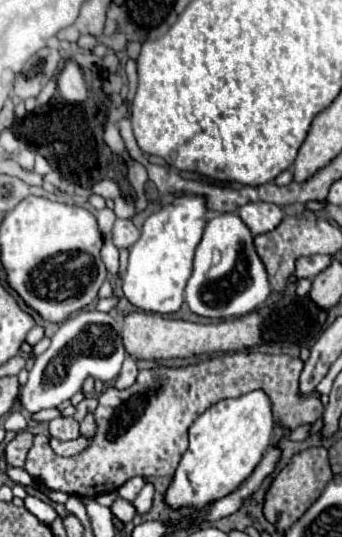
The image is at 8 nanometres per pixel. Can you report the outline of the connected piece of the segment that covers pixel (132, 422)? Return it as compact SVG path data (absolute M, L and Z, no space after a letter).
M224 353L224 355L216 355L216 357L206 357L206 361L200 361L200 363L196 363L196 365L188 365L188 367L142 369L140 375L138 375L138 379L136 379L136 383L134 383L132 387L122 389L122 391L116 389L116 387L108 387L106 391L100 393L100 397L98 397L98 407L96 407L96 411L94 411L94 421L96 421L98 429L96 429L96 435L94 435L92 445L90 445L88 449L84 449L84 451L78 455L78 459L76 459L76 457L56 457L56 453L54 453L54 451L50 449L50 445L48 445L48 439L46 439L44 435L36 435L36 437L34 437L34 445L32 445L32 449L28 451L26 467L24 467L24 469L26 469L32 477L40 479L40 481L42 481L46 487L50 487L50 489L64 491L64 493L68 493L68 495L90 497L90 499L98 497L100 493L114 493L114 491L118 491L128 479L132 479L132 477L136 477L136 475L140 475L140 477L168 475L168 477L172 477L174 471L176 471L176 467L178 467L178 463L180 463L182 453L188 449L188 429L190 429L190 425L196 421L196 417L202 415L202 413L204 413L208 407L212 407L216 401L232 399L232 397L242 397L244 393L256 391L256 389L264 389L264 393L268 393L268 397L270 397L270 401L272 401L272 415L274 415L274 421L276 421L276 425L280 425L282 429L294 431L294 429L298 429L298 427L302 427L302 425L314 427L314 423L322 417L322 409L324 409L324 407L322 407L322 401L320 401L320 397L318 397L316 391L308 393L308 397L304 397L304 393L300 393L300 373L302 373L302 369L304 369L304 363L302 363L298 357L290 357L290 355L264 355L264 353Z

